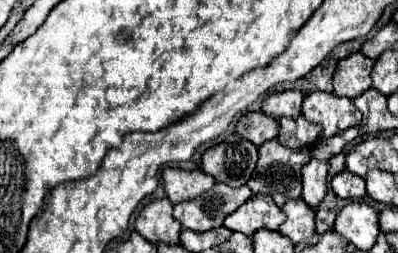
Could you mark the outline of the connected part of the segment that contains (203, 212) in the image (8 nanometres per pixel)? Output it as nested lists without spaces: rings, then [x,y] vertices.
[[[216,184],[214,190],[202,194],[202,198],[194,198],[194,202],[182,202],[174,206],[174,218],[190,230],[206,232],[212,228],[220,228],[224,218],[238,210],[252,196],[250,188],[238,186],[230,188],[226,184]]]

